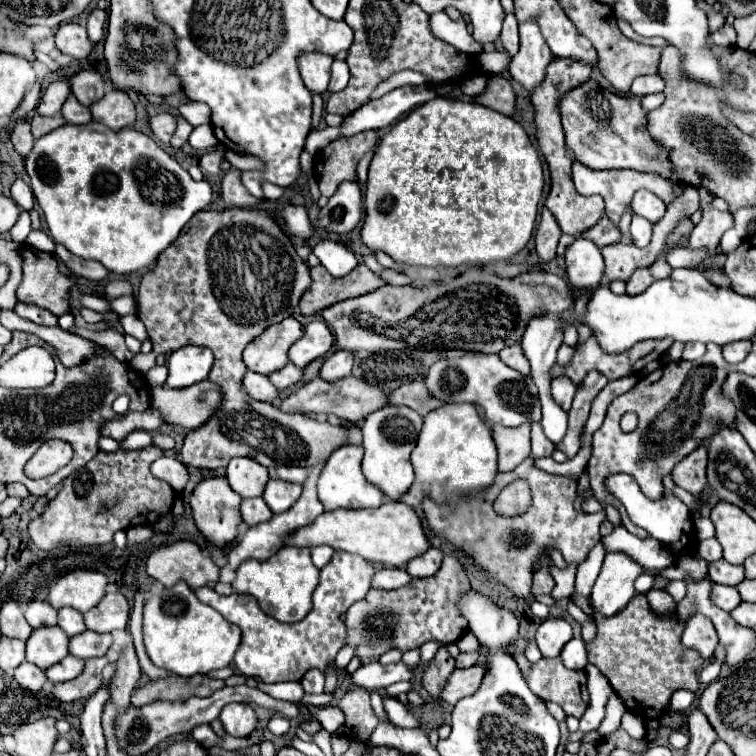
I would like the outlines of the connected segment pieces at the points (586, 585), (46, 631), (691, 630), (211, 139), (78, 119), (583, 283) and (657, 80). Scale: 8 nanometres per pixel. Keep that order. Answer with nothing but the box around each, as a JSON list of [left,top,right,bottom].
[[574,540,606,596],[26,626,68,670],[682,612,718,658],[190,124,218,150],[62,94,92,124],[566,238,604,290],[630,76,664,98]]

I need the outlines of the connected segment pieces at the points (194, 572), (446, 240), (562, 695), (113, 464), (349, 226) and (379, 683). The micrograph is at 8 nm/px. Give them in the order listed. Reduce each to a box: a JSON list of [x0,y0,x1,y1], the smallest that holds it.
[[146,540,220,590],[362,98,544,268],[522,656,588,718],[28,446,174,550],[318,182,362,234],[352,660,414,690]]

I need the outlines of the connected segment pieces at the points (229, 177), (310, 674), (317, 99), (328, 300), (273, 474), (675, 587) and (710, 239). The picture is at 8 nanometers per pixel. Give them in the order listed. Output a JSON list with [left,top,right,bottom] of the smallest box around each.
[[222,170,260,208],[300,670,324,694],[312,94,325,130],[300,264,386,316],[268,466,306,484],[666,580,686,602],[688,187,734,248]]

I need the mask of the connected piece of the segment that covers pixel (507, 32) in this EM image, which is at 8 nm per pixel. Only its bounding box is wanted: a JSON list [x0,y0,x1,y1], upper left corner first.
[500,12,520,57]

